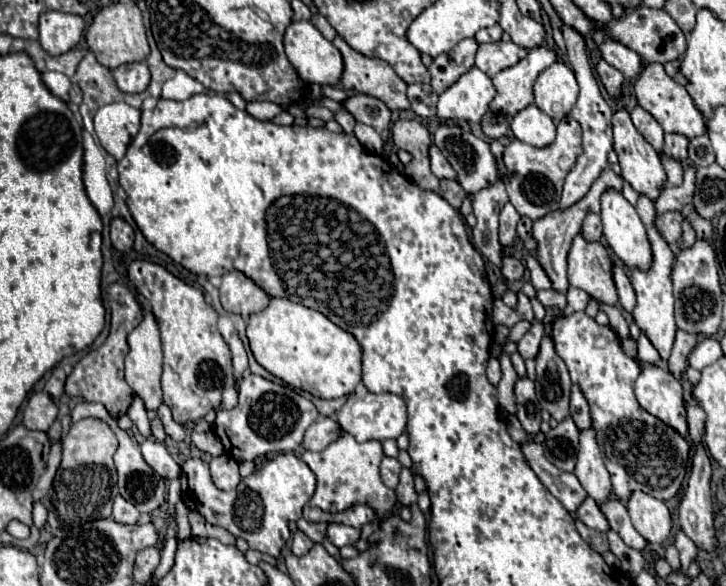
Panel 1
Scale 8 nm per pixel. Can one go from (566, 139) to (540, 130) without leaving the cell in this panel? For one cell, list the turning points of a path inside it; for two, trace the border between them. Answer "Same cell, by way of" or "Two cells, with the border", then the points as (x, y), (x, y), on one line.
Two cells, with the border (516, 139), (532, 147), (542, 149), (542, 147), (547, 147), (556, 139), (557, 124)

